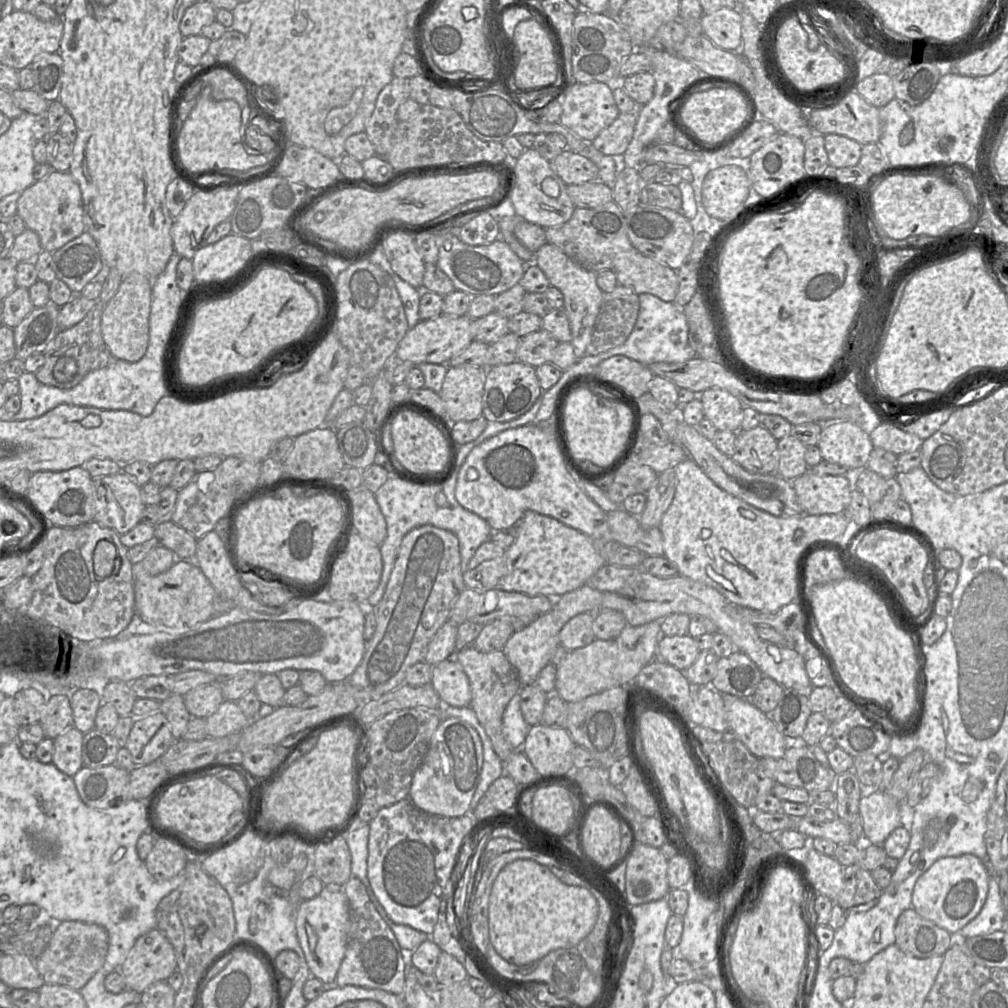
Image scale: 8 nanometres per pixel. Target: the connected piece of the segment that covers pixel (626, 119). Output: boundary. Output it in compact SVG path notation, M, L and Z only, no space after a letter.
M637 112L620 113L618 117L592 141L605 155L623 155L634 134Z

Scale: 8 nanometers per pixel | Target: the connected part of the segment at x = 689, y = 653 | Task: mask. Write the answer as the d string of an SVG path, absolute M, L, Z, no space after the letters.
M688 634L684 636L662 636L657 642L657 657L674 668L685 671L697 659L700 650L696 640Z

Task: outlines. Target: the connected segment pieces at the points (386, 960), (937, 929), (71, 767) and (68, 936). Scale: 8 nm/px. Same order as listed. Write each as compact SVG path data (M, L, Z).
M352 876L344 885L344 893L348 899L349 939L336 975L335 985L381 989L402 996L406 964L394 933L378 913L359 878Z
M913 907L903 911L895 926L895 944L917 958L943 956L955 942L955 936L933 921L923 918Z
M75 727L53 739L52 763L63 773L73 777L82 767L82 742L84 734Z
M81 921L55 922L53 935L34 964L47 984L57 984L80 990L103 966L108 951L106 929L94 923Z

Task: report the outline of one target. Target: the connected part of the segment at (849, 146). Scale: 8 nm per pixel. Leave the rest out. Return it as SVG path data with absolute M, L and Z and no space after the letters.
M826 134L824 146L831 167L849 167L859 163L862 145L855 140L842 135Z

